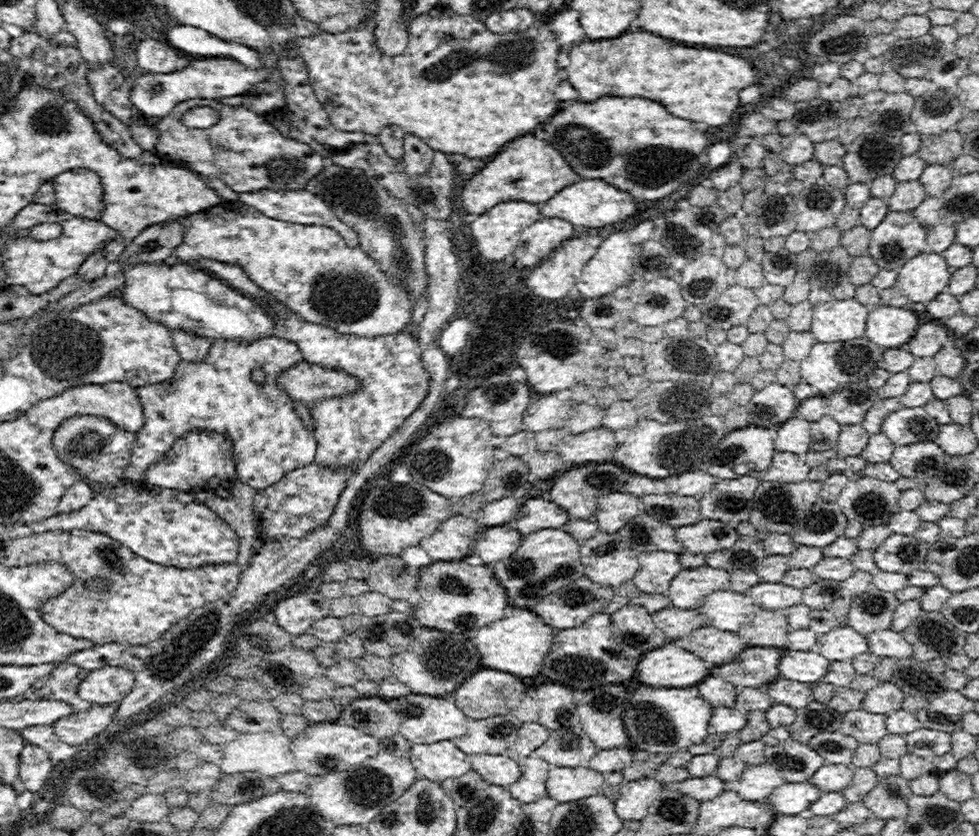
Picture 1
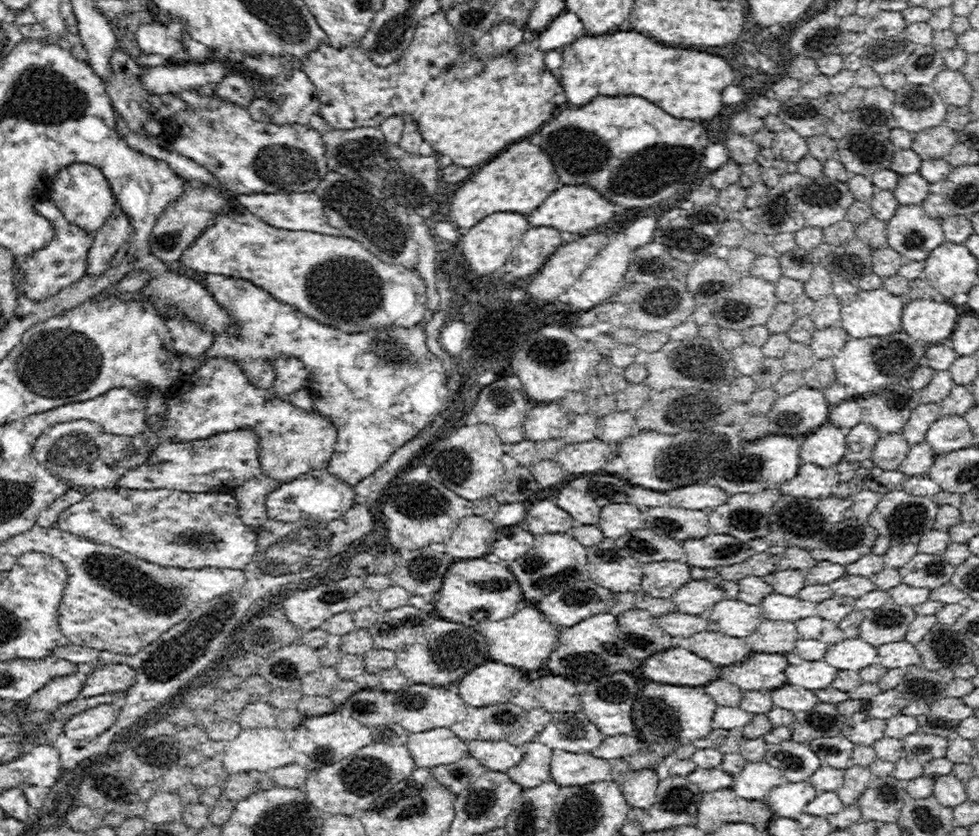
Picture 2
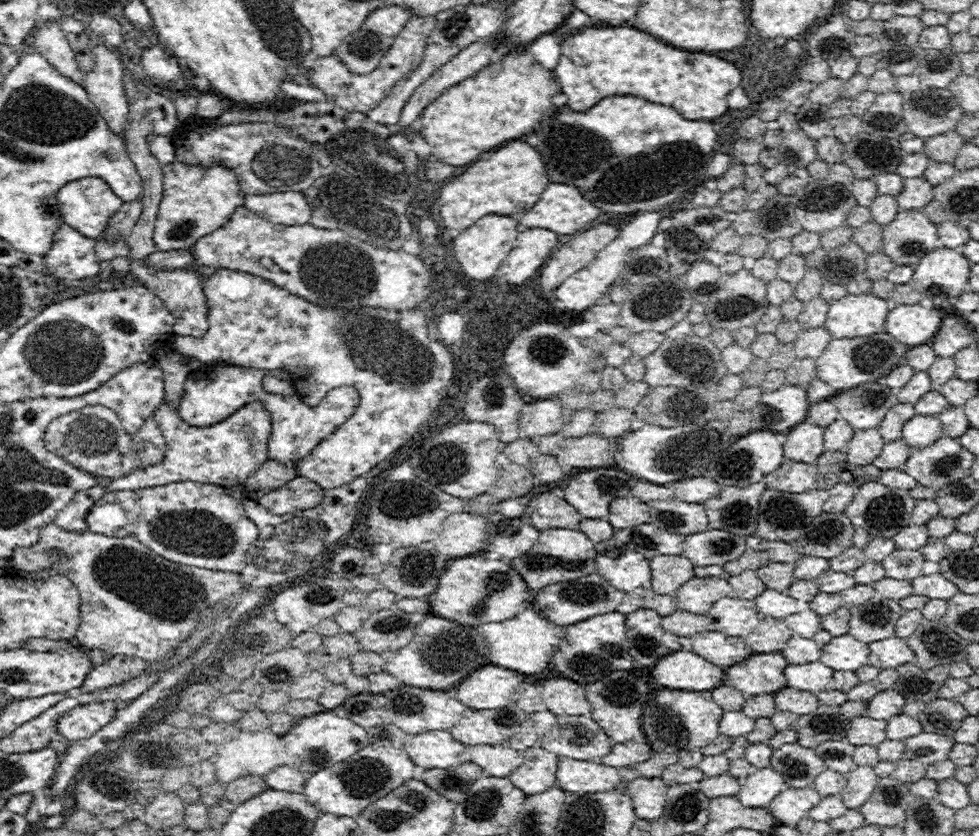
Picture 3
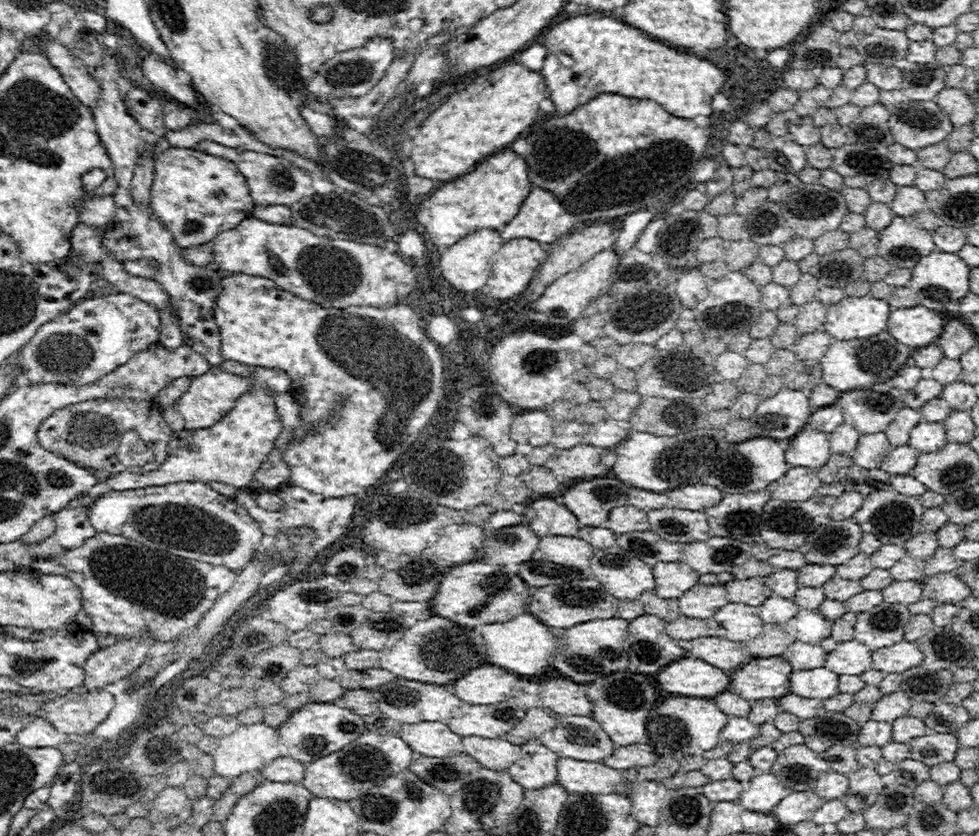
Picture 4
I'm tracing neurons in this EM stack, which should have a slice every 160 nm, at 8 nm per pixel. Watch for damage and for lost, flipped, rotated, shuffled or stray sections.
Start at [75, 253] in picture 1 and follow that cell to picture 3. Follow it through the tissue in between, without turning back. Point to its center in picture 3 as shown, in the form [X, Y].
[74, 258]

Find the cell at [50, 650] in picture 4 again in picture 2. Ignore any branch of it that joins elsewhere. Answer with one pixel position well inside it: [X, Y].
[14, 680]

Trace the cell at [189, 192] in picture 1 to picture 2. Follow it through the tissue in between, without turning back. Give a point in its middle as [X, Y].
[42, 107]

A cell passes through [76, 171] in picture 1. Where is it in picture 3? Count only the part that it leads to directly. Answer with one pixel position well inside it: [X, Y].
[86, 205]

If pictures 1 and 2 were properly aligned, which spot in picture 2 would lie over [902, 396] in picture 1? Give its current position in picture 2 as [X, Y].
[943, 398]

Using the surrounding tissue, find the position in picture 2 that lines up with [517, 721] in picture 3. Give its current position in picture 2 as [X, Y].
[515, 715]

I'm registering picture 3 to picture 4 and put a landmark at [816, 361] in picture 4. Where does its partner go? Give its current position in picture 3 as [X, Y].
[817, 357]

